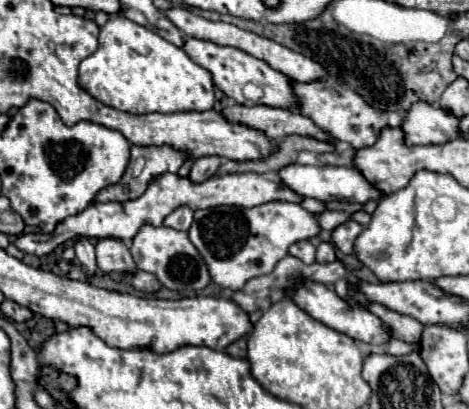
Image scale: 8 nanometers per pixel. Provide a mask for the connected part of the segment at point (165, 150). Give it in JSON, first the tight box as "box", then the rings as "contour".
{"box":[96,145,190,201],"contour":[[[168,145],[162,147],[136,147],[130,149],[130,161],[126,165],[124,177],[116,185],[108,185],[96,195],[96,201],[128,201],[136,199],[146,191],[148,181],[158,177],[164,171],[176,173],[180,165],[190,159],[184,151],[176,151]]]}

